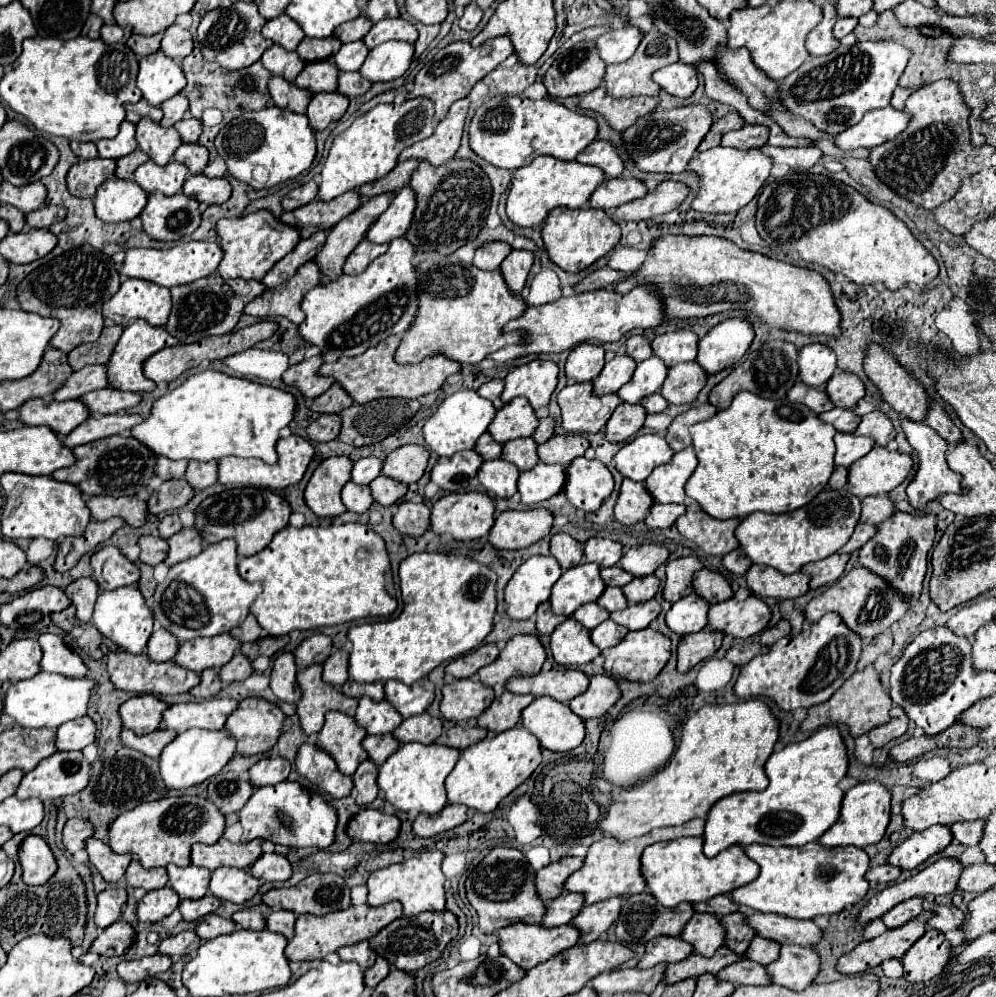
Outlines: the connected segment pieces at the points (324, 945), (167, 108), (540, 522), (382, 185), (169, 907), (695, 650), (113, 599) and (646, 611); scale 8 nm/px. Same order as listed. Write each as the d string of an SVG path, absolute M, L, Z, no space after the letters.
M391 901L387 905L371 907L367 903L363 905L351 905L343 911L333 911L323 917L317 915L299 915L295 923L295 937L289 941L285 953L289 961L313 961L313 959L325 959L327 953L337 951L343 945L353 945L363 939L375 937L383 927L387 927L391 921L403 915L403 905L399 901Z
M175 95L175 97L167 99L165 103L161 103L163 119L161 119L159 125L163 125L163 127L173 127L179 119L185 117L187 107L189 107L189 105L187 105L187 97L183 97L183 95Z
M543 507L503 511L489 531L489 543L495 549L523 549L549 535L551 523L553 515Z
M407 159L407 161L399 161L397 167L387 173L385 177L369 183L369 185L363 185L359 187L359 193L363 199L369 199L373 195L379 195L379 193L387 193L387 191L399 191L401 187L405 187L409 183L409 177L411 173L417 169L419 161L417 159Z
M161 887L155 891L145 893L145 897L137 903L137 919L145 923L157 923L163 917L171 915L179 905L175 893L169 887Z
M699 631L691 635L683 635L677 647L677 671L687 673L693 669L699 661L711 657L723 641L723 633L719 631Z
M119 587L113 591L103 591L97 597L93 611L93 625L99 629L101 635L109 637L127 653L143 653L153 631L153 615L137 587Z
M651 599L645 603L637 603L637 605L629 605L623 611L615 611L611 613L611 619L627 629L645 629L661 611L661 605Z

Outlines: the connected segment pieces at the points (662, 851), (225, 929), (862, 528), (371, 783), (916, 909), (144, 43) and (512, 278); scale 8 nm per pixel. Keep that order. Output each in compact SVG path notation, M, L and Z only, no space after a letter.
M679 837L647 847L643 851L643 875L647 875L649 891L665 907L677 907L683 901L699 903L715 895L731 893L733 889L751 883L759 877L759 865L747 857L743 845L733 845L717 857L703 853L703 837Z
M211 913L211 915L203 917L203 921L199 923L199 927L195 931L201 939L213 939L213 937L219 937L219 935L225 935L225 933L233 933L235 921Z
M859 523L857 527L855 527L855 531L853 531L853 535L851 535L851 539L839 549L839 553L853 553L853 551L857 551L857 549L861 549L871 537L873 537L873 533L875 533L875 525L867 525L867 523Z
M363 761L353 773L353 783L357 789L357 805L369 805L377 797L377 765L373 761Z
M911 897L899 905L895 905L893 909L889 909L881 919L887 927L901 927L905 925L909 919L917 917L923 913L923 899L921 897Z
M131 35L127 45L129 49L137 55L137 57L145 57L145 55L151 55L159 49L159 43L161 43L161 35L151 35L151 37L143 37L143 35Z
M519 249L519 251L511 251L511 255L507 255L501 263L501 273L507 281L507 287L513 293L521 293L527 275L531 271L531 265L535 261L535 253L527 251L527 249Z

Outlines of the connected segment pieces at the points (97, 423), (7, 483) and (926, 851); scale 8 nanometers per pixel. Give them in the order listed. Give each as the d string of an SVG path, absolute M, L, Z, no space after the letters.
M115 413L115 415L101 415L101 417L89 417L87 421L83 421L77 429L73 429L63 443L67 447L77 447L77 445L85 445L97 439L105 439L111 435L117 435L121 431L127 431L139 423L143 423L145 417L135 415L135 413Z
M3 473L1 489L5 495L1 529L7 539L45 537L57 541L59 537L81 535L91 521L91 511L85 505L81 489L73 483L55 481L51 475Z
M933 825L925 831L915 831L889 855L889 863L901 869L913 869L927 861L931 855L941 853L953 841L953 833L947 825Z

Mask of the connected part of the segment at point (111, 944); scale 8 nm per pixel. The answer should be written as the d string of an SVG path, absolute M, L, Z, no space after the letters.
M115 921L113 925L105 927L101 931L101 935L93 941L91 945L91 953L97 953L97 955L105 955L105 957L113 957L113 955L123 955L129 945L133 943L133 927L127 923L127 921Z

